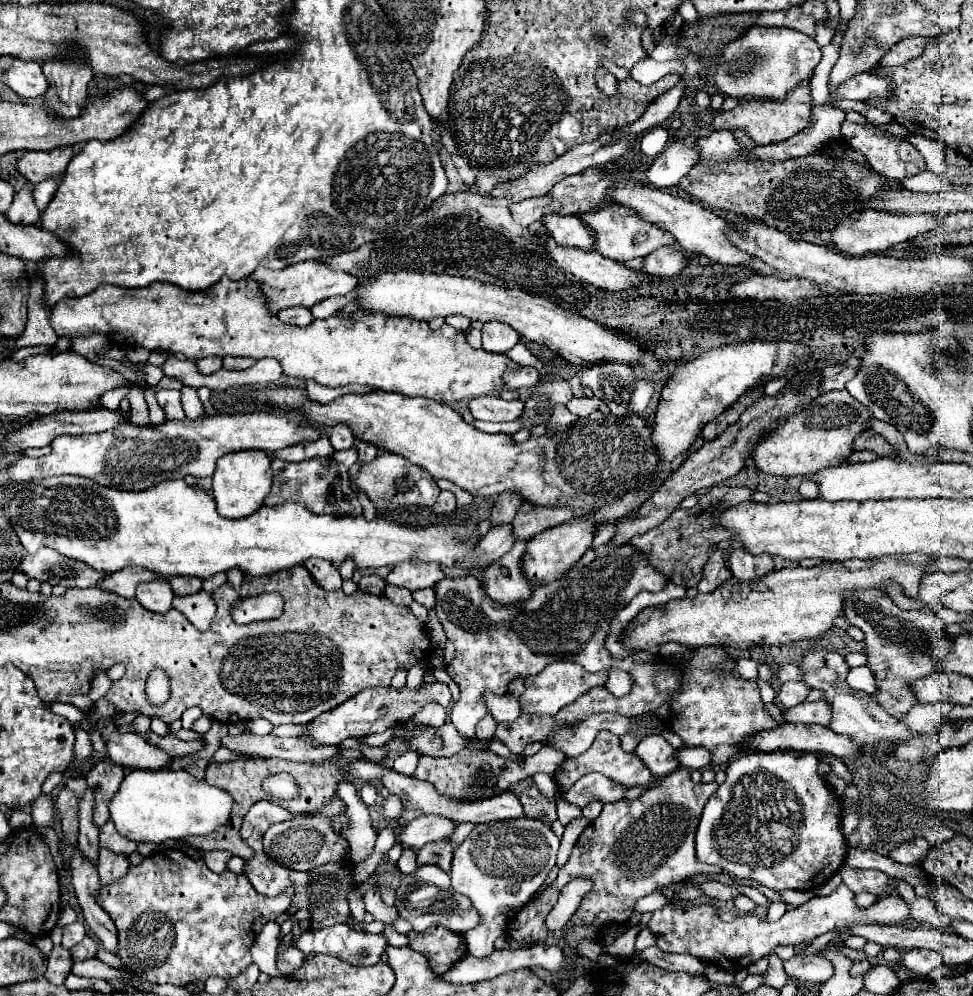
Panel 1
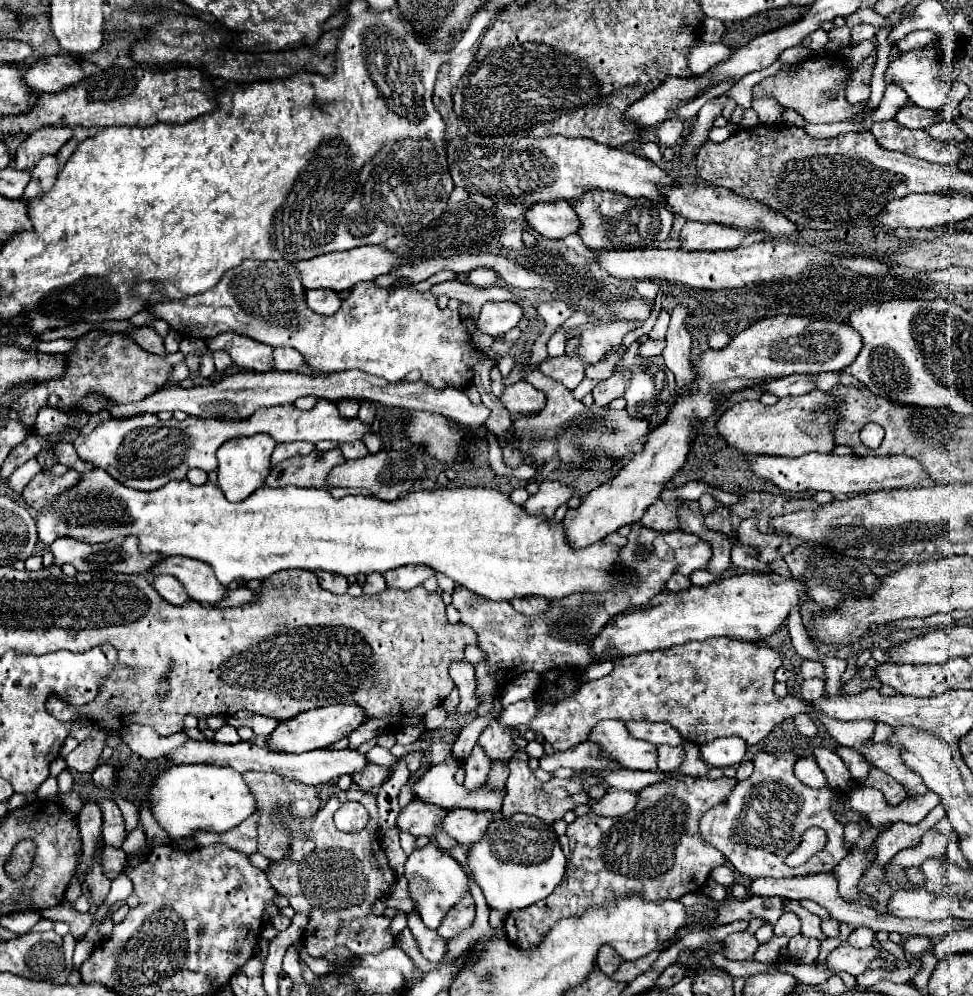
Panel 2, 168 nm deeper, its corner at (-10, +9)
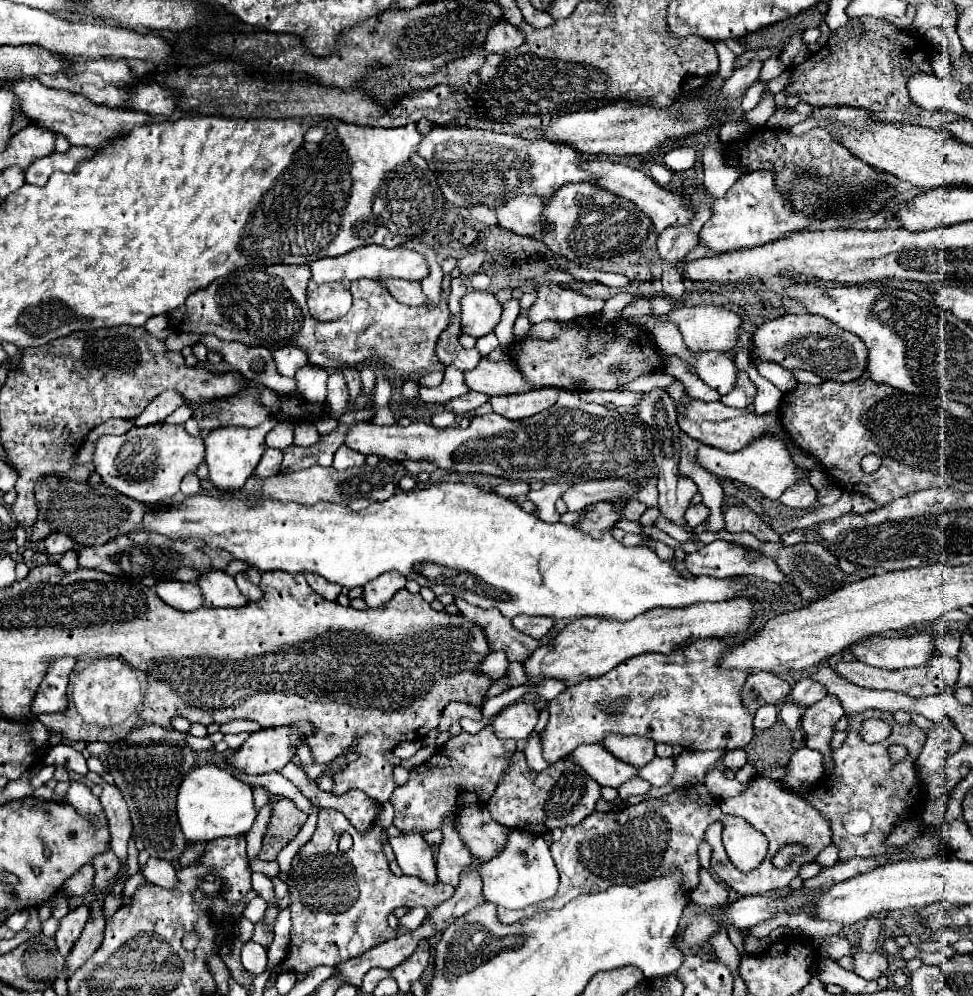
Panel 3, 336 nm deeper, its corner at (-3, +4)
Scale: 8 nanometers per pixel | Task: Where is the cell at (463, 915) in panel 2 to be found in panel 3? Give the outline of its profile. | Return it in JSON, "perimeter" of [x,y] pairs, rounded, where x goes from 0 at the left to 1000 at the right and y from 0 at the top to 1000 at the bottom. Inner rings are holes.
{"perimeter":[[[331,813],[327,817],[325,835],[306,853],[296,876],[300,944],[294,964],[282,972],[282,978],[290,974],[319,976],[325,970],[345,970],[372,960],[380,952],[407,940],[407,934],[399,930],[399,918],[407,912],[436,910],[438,914],[446,914],[454,904],[462,904],[467,890],[452,886],[444,892],[423,880],[405,880],[399,871],[391,839],[393,829],[388,827],[382,827],[376,835],[368,835],[351,815]],[[351,835],[364,841],[364,849],[358,855],[347,853]]]}

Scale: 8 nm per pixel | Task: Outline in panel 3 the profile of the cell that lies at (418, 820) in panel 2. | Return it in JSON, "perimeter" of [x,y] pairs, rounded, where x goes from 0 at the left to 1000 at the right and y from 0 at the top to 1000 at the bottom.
{"perimeter":[[[499,729],[491,737],[473,735],[465,739],[434,769],[421,775],[421,783],[403,795],[407,813],[405,829],[413,835],[438,835],[452,831],[460,815],[469,817],[479,807],[499,807],[510,793],[514,777],[522,771],[522,761],[530,753],[530,743],[516,743]]]}

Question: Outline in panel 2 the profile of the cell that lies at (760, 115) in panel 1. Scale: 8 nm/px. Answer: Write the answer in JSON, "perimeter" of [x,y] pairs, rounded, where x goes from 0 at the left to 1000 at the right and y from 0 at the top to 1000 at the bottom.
{"perimeter":[[[846,53],[842,59],[831,57],[823,65],[819,65],[819,71],[805,73],[801,71],[794,77],[788,77],[784,83],[780,83],[774,91],[776,97],[786,97],[792,95],[799,99],[801,105],[807,109],[817,109],[821,111],[829,123],[856,123],[856,121],[871,121],[877,119],[885,113],[891,111],[891,103],[881,103],[875,105],[868,99],[868,89],[866,89],[866,79],[868,79],[868,65],[862,53]]]}

